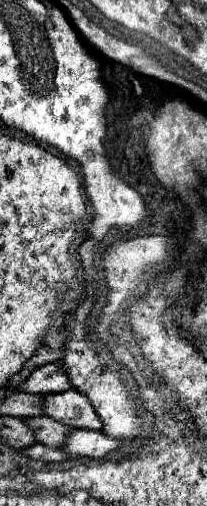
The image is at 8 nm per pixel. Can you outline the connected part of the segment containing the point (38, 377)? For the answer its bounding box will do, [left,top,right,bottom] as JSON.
[17,363,71,395]

